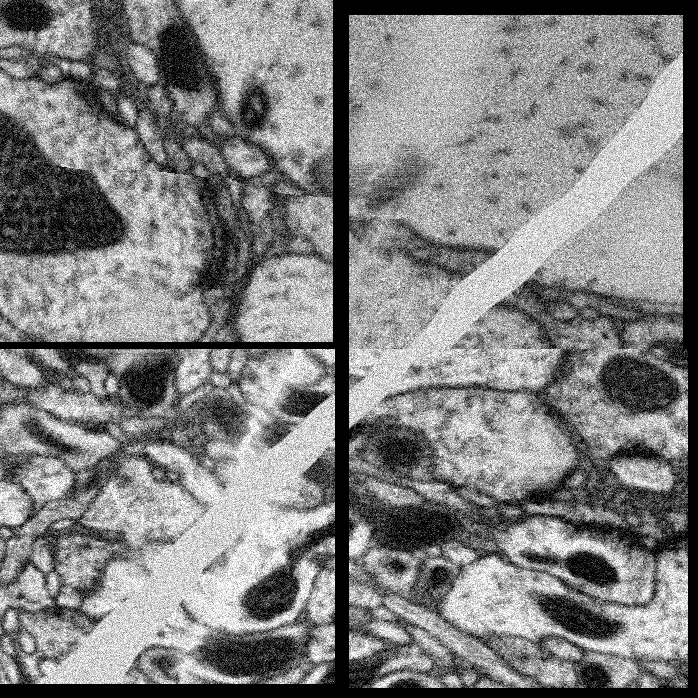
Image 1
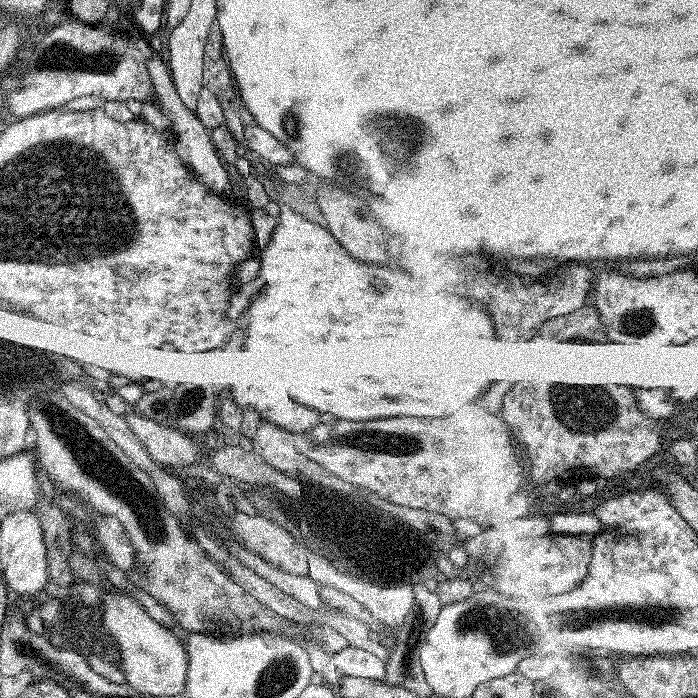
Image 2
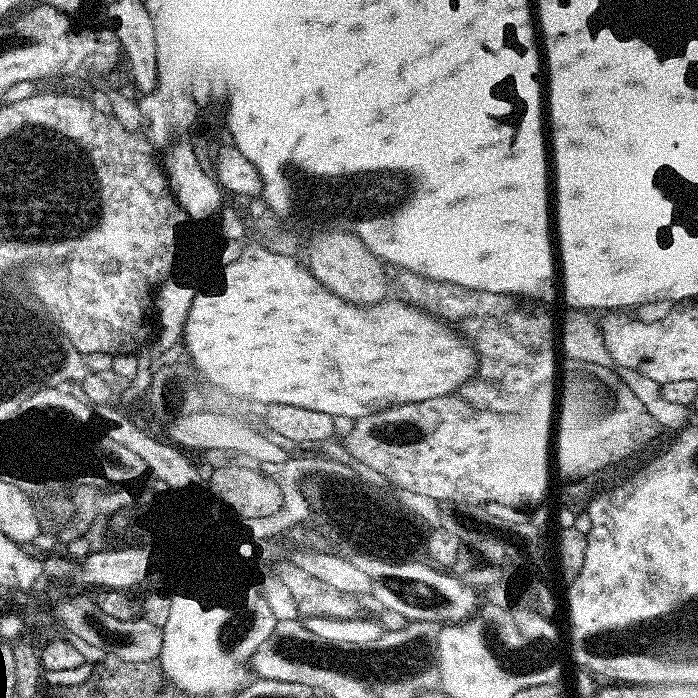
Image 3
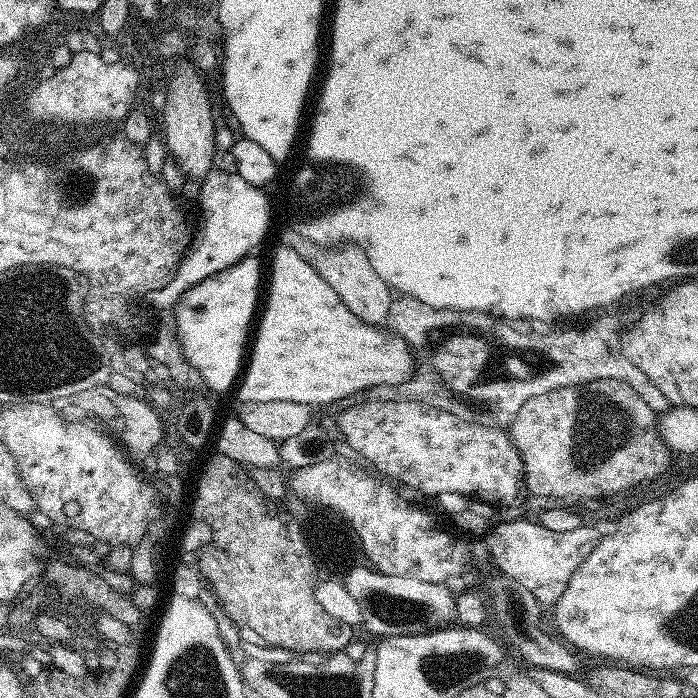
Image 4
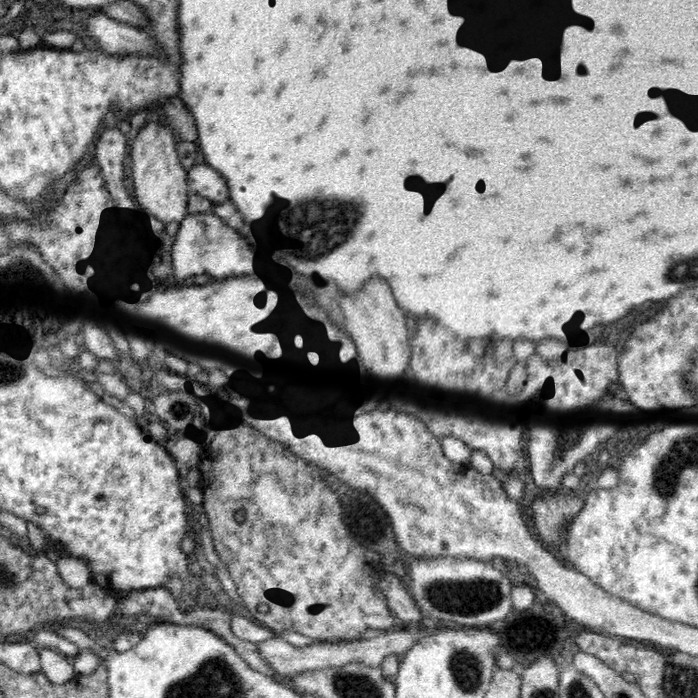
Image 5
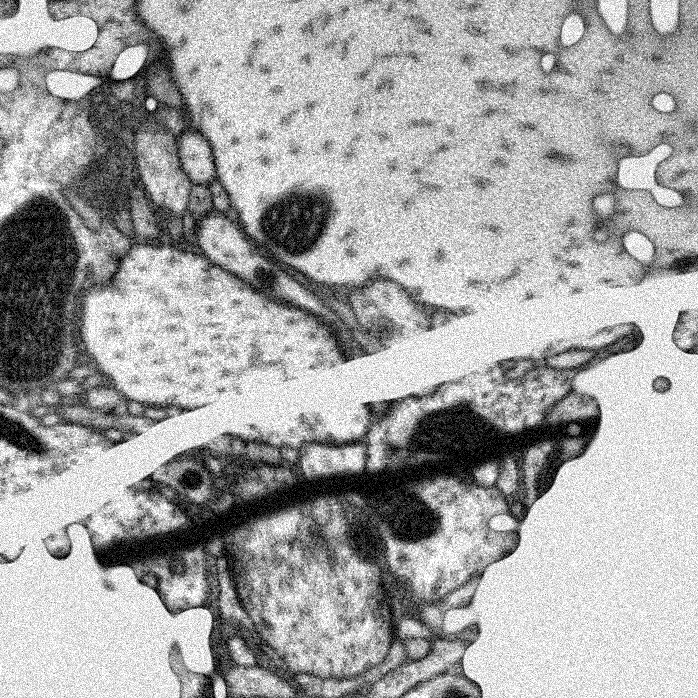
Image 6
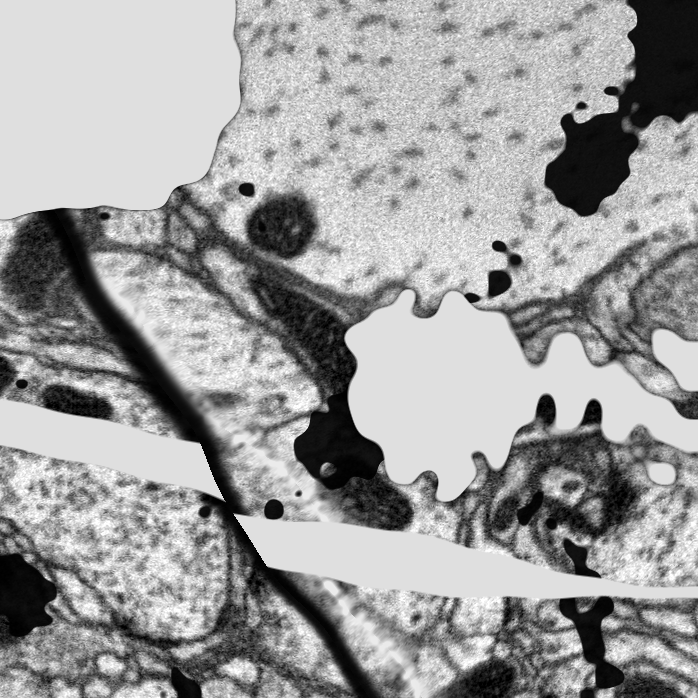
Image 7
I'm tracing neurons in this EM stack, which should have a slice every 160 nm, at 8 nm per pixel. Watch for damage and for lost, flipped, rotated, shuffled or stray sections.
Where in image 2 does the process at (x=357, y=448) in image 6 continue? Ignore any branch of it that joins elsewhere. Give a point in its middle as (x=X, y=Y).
(x=280, y=449)

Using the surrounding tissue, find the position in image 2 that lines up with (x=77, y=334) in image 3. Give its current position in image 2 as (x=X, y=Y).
(x=89, y=329)

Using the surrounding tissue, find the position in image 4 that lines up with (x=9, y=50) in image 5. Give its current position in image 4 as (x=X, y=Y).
(x=45, y=47)

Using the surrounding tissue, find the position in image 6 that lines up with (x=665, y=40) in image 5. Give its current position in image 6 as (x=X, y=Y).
(x=684, y=43)

